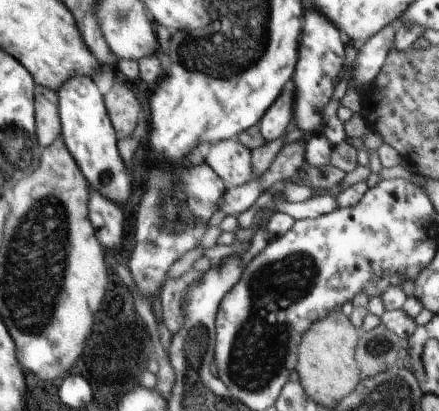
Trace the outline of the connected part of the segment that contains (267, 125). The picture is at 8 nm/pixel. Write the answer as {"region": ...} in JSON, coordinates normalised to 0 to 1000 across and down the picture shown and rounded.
{"region":[[[663,202],[651,209],[624,253],[610,263],[590,292],[588,307],[606,343],[638,336],[670,299],[670,219]]]}

